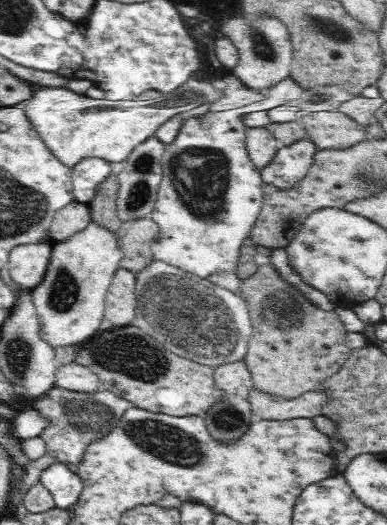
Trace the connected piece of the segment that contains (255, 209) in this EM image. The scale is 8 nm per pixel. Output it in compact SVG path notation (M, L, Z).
M288 77L265 91L264 98L250 105L233 110L211 111L201 118L186 117L174 141L167 144L163 151L162 181L159 183L154 209L150 213L151 218L159 226L159 234L151 243L155 259L196 274L224 290L234 293L240 291L241 279L238 279L234 271L236 271L236 263L240 257L240 247L244 239L251 237L250 231L254 221L258 219L262 205L264 205L262 197L264 197L265 183L262 182L260 170L251 159L248 159L246 143L228 143L228 123L230 123L230 137L238 139L244 133L242 117L246 113L268 111L279 105L294 104L303 96L304 91L292 78Z

